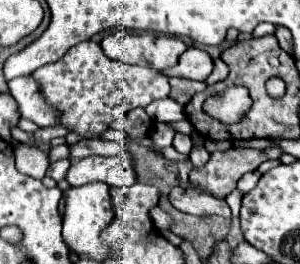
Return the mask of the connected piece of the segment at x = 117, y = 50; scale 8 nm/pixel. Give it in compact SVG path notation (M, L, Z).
M117 30L103 38L101 48L105 56L119 60L123 64L139 64L151 66L155 70L173 68L179 56L187 50L185 42L175 36L157 36L147 34L131 34L125 30Z

